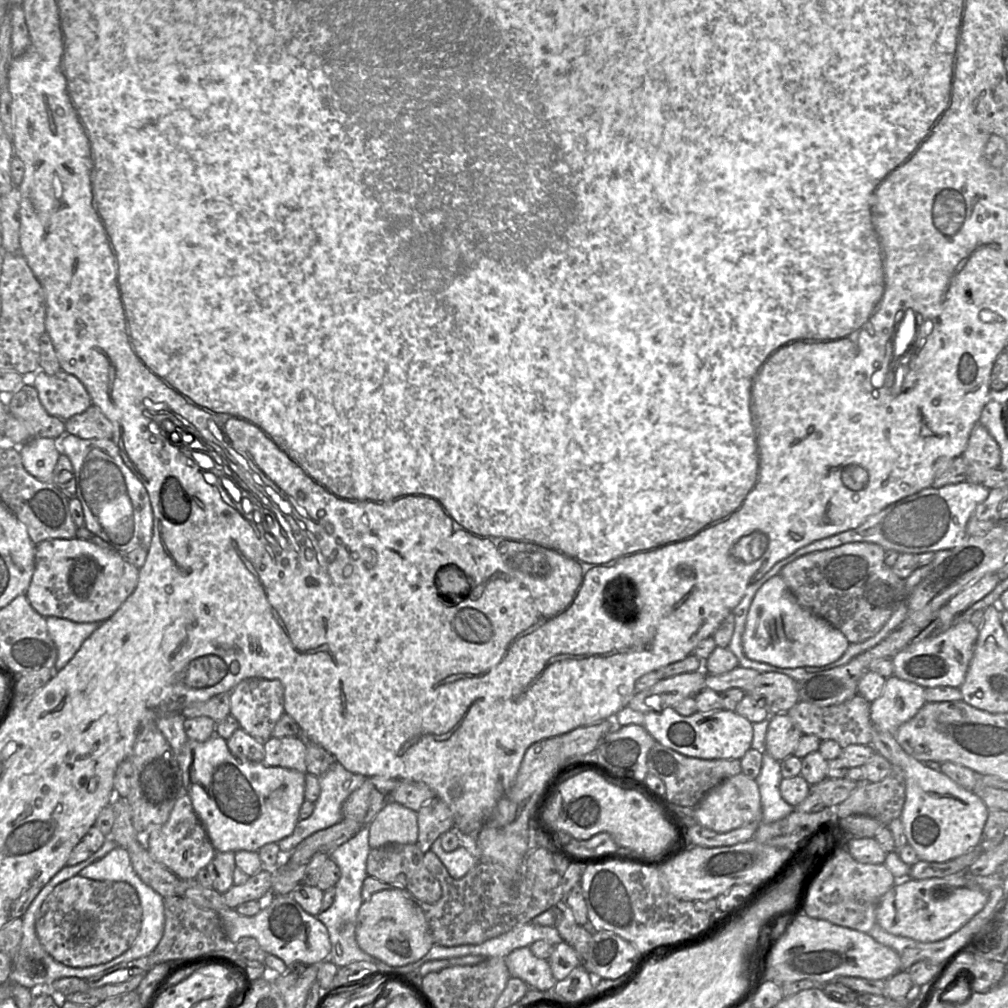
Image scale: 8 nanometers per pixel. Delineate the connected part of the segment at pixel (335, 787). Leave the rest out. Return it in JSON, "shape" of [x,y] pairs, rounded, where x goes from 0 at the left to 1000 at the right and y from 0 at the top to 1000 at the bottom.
{"shape":[[[332,755],[323,767],[316,770],[318,788],[313,796],[311,807],[306,812],[297,813],[291,826],[276,835],[280,848],[288,847],[296,837],[313,825],[337,816],[340,813],[340,797],[363,773],[364,771],[351,768]]]}

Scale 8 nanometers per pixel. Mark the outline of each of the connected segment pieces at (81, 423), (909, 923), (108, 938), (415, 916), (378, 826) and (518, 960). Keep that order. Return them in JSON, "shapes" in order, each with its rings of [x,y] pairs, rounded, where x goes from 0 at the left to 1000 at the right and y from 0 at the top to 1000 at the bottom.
{"shapes":[[[[90,402],[85,408],[64,418],[65,429],[82,436],[111,436],[112,424],[100,407]]],[[[952,864],[937,871],[892,873],[869,902],[869,916],[879,925],[912,935],[929,935],[959,917],[980,895],[980,885]]],[[[78,867],[58,877],[37,907],[37,930],[54,952],[73,960],[106,955],[126,943],[135,932],[141,900],[132,879],[120,874],[98,874]]],[[[377,883],[360,894],[354,907],[352,930],[361,944],[390,959],[415,953],[431,937],[419,902],[396,883]]],[[[393,796],[385,797],[366,817],[368,842],[387,837],[413,837],[414,806]]],[[[525,939],[509,942],[500,949],[500,953],[506,969],[517,971],[525,980],[543,983],[548,981],[553,974],[543,951],[533,950]]]]}

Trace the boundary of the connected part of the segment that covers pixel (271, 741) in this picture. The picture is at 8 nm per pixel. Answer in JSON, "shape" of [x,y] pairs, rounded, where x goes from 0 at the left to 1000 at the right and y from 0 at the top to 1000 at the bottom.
{"shape":[[[268,731],[262,737],[262,758],[278,760],[306,767],[304,759],[304,735],[298,731]]]}

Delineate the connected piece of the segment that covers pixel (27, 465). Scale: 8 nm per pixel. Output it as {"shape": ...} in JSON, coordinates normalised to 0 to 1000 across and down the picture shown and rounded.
{"shape":[[[31,435],[21,441],[19,448],[24,464],[36,475],[51,479],[60,448],[51,435]]]}

